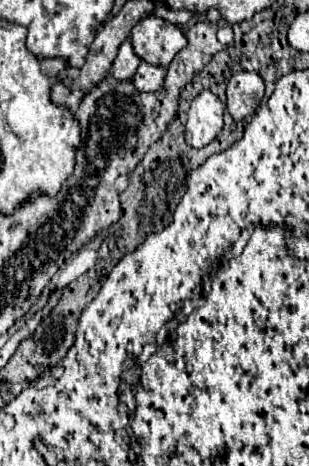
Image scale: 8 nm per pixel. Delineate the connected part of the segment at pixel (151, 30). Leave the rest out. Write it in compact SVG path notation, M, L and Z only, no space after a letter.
M147 16L131 30L131 44L141 60L167 68L173 56L187 46L187 40L179 26L157 16Z

